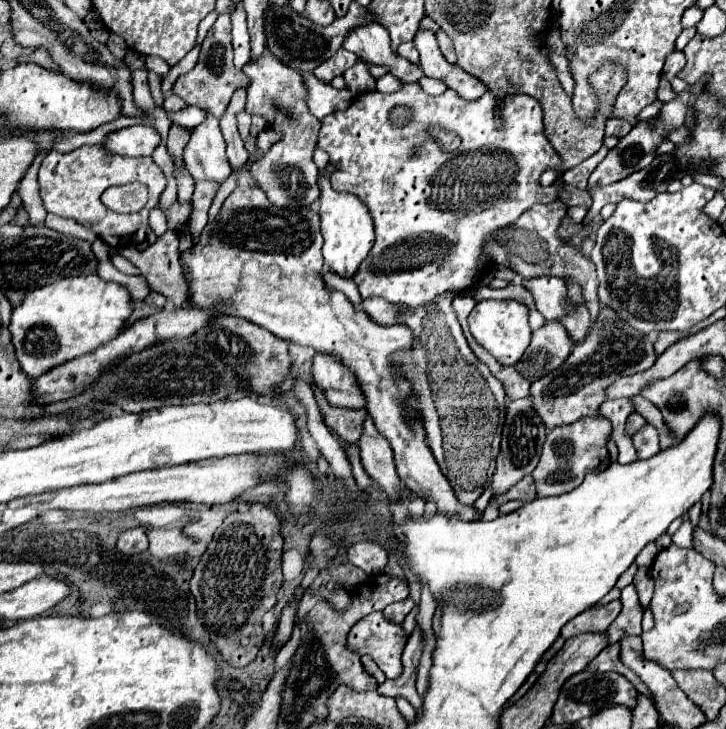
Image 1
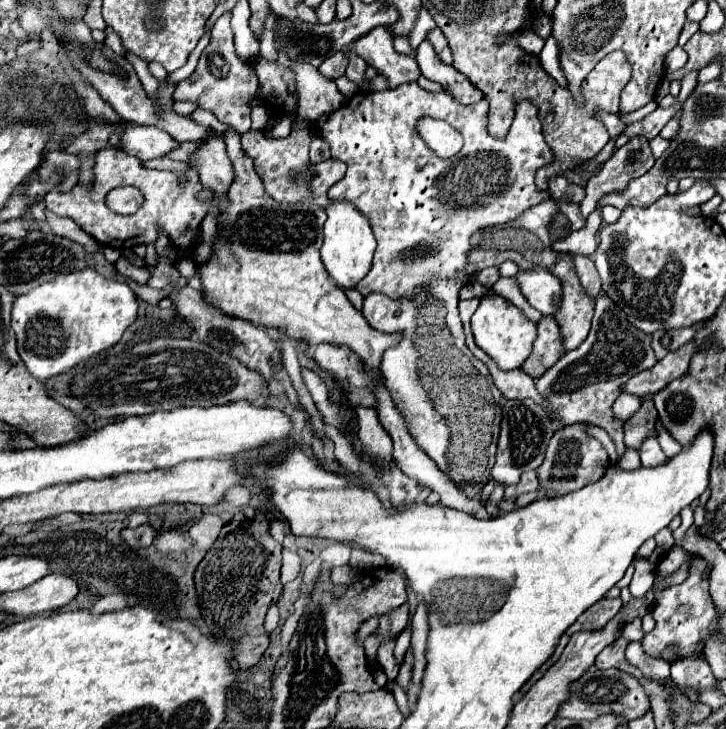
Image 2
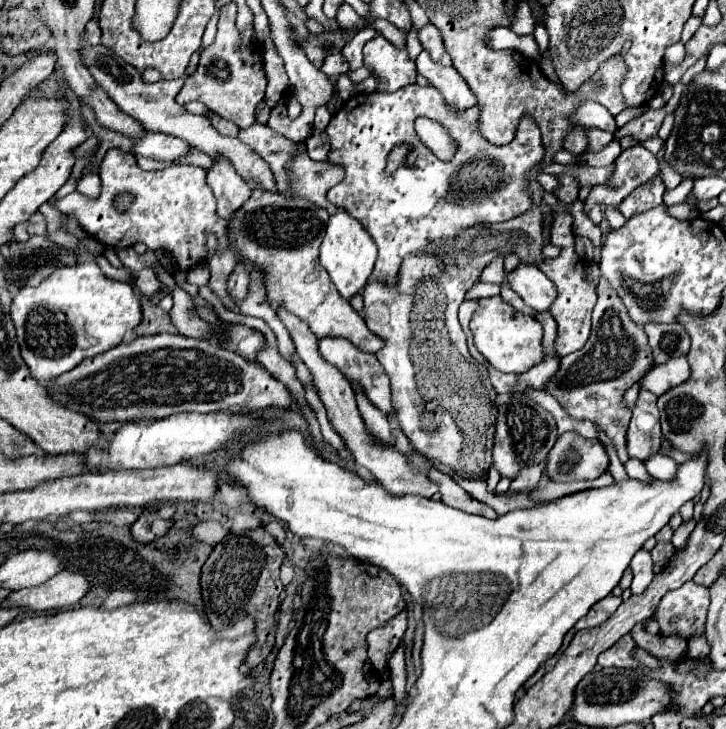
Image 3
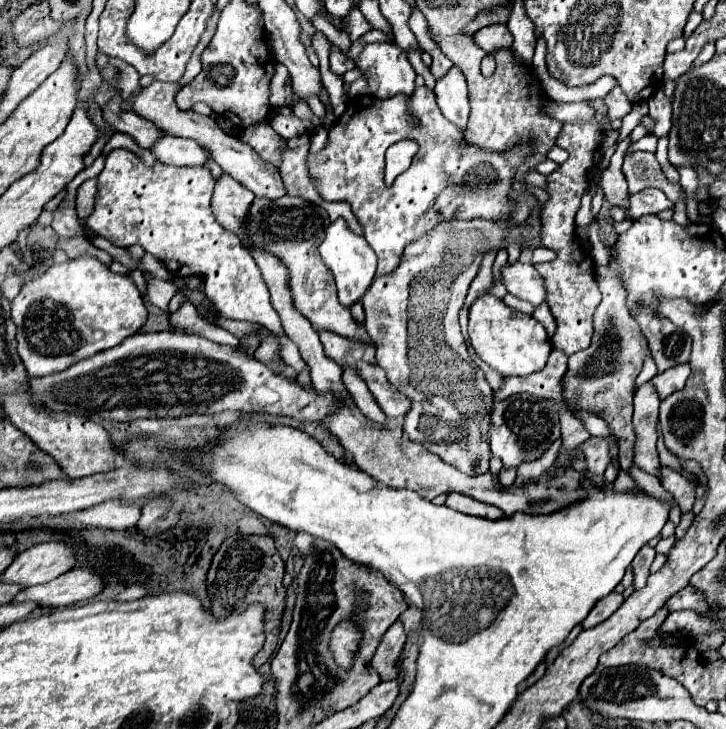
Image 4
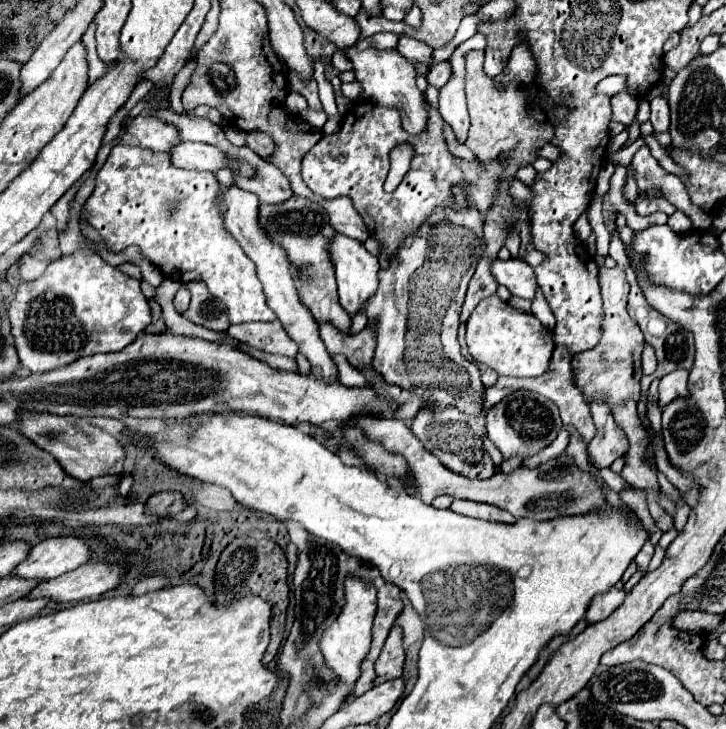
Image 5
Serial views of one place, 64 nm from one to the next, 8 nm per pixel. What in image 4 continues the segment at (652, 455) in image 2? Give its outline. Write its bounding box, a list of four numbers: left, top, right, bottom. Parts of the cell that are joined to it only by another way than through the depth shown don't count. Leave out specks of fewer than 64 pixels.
[660,466,694,512]

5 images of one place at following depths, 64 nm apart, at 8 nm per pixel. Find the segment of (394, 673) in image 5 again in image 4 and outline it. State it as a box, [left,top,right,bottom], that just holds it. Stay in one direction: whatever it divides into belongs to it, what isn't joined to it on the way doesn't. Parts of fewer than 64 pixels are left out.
[372,620,406,680]

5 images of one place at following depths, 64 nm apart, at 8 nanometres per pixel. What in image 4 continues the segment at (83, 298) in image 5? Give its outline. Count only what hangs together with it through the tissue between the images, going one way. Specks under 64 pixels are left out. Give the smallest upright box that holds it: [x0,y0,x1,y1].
[10,256,148,376]

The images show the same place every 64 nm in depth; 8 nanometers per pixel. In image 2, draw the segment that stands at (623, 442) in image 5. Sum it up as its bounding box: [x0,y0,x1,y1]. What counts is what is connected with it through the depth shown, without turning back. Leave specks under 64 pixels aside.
[536,424,610,496]

